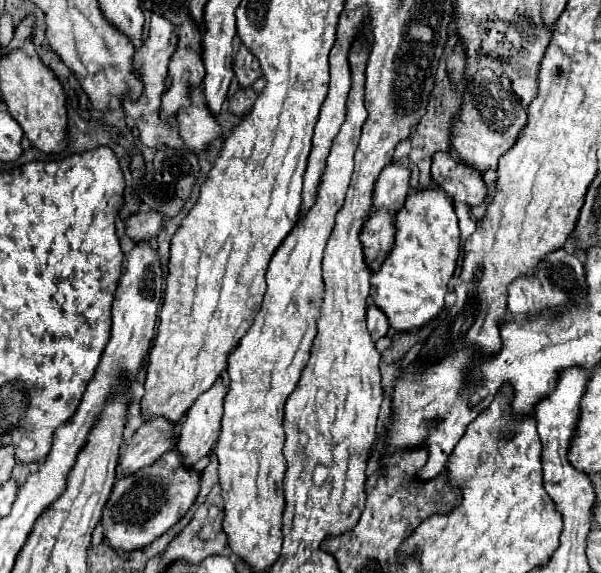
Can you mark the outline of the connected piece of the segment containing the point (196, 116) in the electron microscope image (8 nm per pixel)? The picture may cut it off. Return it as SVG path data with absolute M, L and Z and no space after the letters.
M202 87L190 89L190 105L176 113L176 121L178 121L178 131L184 145L194 151L206 149L208 143L222 133L220 125L206 109Z

